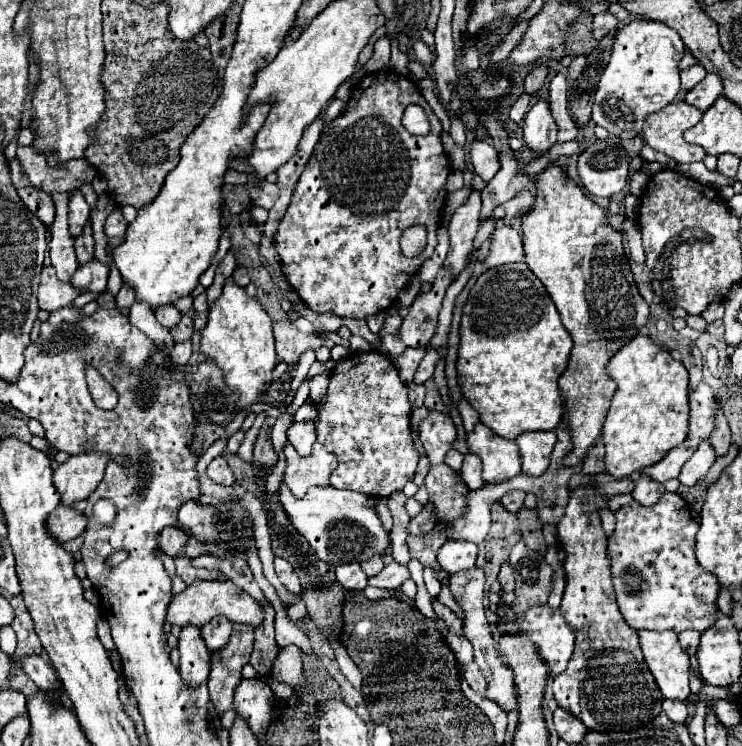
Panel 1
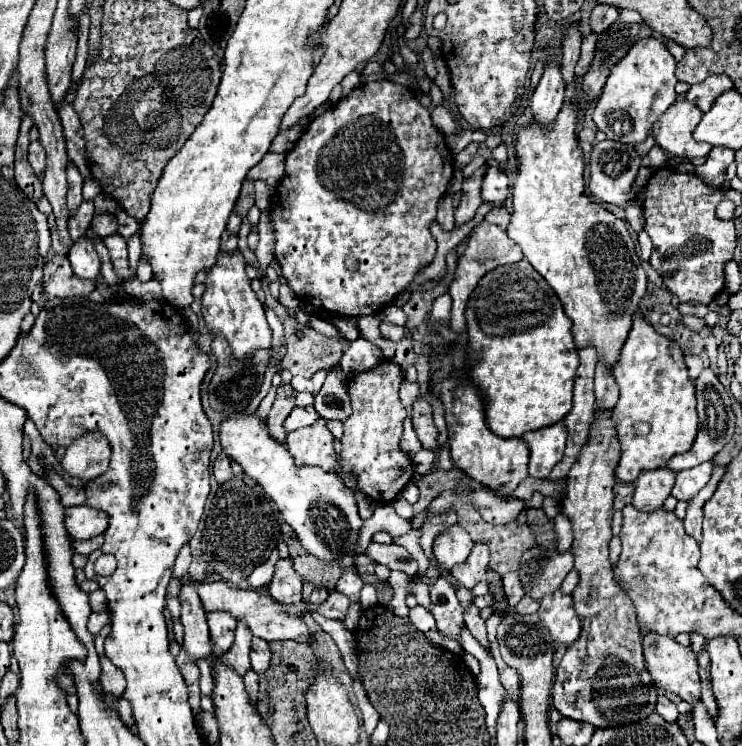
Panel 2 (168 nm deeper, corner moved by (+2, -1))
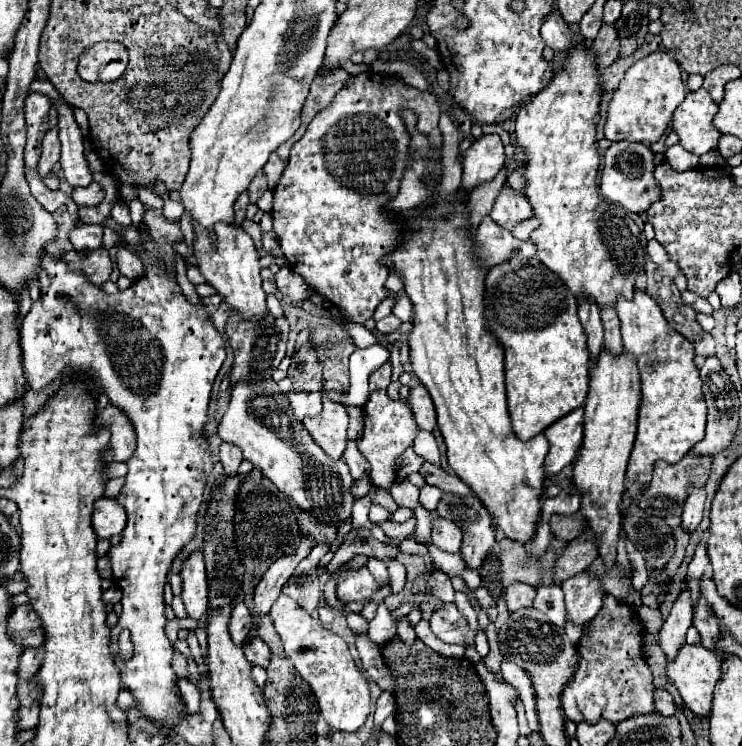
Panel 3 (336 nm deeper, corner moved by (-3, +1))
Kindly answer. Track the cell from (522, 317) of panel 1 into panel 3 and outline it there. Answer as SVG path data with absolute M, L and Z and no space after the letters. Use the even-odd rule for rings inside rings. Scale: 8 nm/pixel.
M513 258L493 266L485 280L485 318L505 348L505 384L513 432L531 440L567 412L581 408L589 392L587 336L577 318L577 298L537 258Z

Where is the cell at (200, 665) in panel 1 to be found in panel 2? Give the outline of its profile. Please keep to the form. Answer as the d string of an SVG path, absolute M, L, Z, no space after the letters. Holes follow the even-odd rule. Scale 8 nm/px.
M182 584L180 590L180 602L182 602L182 626L184 626L184 642L182 650L190 656L192 662L198 662L212 654L212 642L208 634L206 614L198 600L196 588Z

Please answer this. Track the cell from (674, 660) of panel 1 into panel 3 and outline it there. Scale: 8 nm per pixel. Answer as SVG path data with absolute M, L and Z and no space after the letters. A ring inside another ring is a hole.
M685 644L679 650L677 658L667 662L667 676L677 686L681 698L685 700L685 704L689 706L691 712L695 712L699 716L707 716L711 712L713 688L715 688L717 680L721 678L721 664L723 664L723 656L717 654L715 650L707 650L701 644L697 644L697 646Z

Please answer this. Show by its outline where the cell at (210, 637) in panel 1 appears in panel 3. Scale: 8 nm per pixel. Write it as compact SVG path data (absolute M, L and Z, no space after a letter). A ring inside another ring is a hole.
M239 600L235 604L235 610L233 610L233 616L231 616L231 638L237 646L241 646L247 638L249 638L249 632L253 628L253 618L251 618L251 612L249 608L245 606L243 600Z

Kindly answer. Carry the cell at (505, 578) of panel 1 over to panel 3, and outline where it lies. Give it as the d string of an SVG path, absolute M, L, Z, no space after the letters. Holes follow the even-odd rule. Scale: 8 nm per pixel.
M515 582L505 590L505 602L507 602L509 612L521 610L521 608L531 608L533 600L535 600L535 588L529 584Z

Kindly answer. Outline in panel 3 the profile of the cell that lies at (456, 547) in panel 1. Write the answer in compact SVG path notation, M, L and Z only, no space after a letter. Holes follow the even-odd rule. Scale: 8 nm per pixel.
M437 518L433 522L433 544L439 546L441 550L445 552L459 552L461 548L461 538L463 538L463 532L451 522L451 520L445 520L445 518Z

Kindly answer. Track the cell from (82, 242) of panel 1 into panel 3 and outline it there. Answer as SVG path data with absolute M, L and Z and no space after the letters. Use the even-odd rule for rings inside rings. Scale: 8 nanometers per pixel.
M91 182L85 188L73 188L71 198L75 200L77 206L97 206L97 204L103 202L105 192L103 192L103 188L97 182Z

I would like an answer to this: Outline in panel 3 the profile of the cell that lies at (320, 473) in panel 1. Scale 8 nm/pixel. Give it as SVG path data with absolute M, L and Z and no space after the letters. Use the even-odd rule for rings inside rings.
M323 396L321 414L303 418L303 424L309 430L309 434L315 438L315 442L331 458L335 460L341 458L347 446L347 426L349 426L349 414L343 404Z

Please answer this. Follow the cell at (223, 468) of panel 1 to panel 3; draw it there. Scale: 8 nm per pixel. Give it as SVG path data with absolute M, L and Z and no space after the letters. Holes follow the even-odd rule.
M223 442L221 450L219 450L219 460L221 460L225 472L237 472L239 464L243 462L243 454L241 454L239 446L235 446L231 442Z

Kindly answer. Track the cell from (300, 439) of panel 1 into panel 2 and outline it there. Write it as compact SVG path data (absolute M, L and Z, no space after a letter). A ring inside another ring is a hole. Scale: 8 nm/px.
M304 406L304 408L294 408L290 412L290 416L284 420L284 430L286 432L294 432L298 428L306 428L306 426L314 426L318 422L320 414L314 410L314 406Z

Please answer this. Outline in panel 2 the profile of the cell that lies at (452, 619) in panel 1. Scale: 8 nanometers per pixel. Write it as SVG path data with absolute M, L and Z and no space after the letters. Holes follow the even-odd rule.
M420 578L412 580L410 586L412 586L412 596L418 600L418 604L424 606L426 610L430 610L432 608L432 600L430 600L430 594L428 594L428 586Z

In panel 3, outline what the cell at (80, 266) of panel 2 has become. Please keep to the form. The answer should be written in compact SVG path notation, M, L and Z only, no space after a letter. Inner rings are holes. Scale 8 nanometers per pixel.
M81 224L69 232L69 240L77 252L87 252L89 248L99 248L103 238L101 224Z

